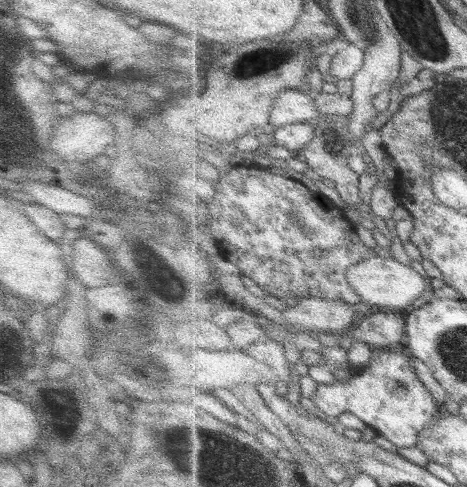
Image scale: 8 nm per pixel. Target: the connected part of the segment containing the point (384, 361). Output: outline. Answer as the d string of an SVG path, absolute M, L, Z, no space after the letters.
M403 346L372 350L370 363L347 382L319 384L318 387L312 401L321 411L337 418L342 414L357 415L396 447L418 446L421 433L436 423L443 411L441 403L418 377L410 349Z

